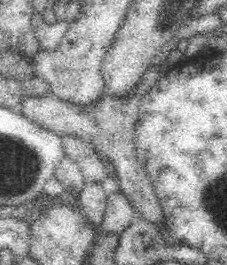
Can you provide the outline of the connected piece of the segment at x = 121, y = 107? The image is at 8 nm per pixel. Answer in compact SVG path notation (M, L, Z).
M164 61L160 68L150 67L143 77L142 83L137 89L137 98L134 98L127 104L122 102L116 102L112 98L104 97L101 102L98 102L91 112L82 112L80 108L74 108L60 100L56 99L52 95L36 95L28 97L20 97L18 101L18 114L24 116L30 123L38 126L40 129L46 130L57 136L62 133L69 133L70 135L77 135L80 139L83 139L88 144L92 144L95 150L98 152L105 152L109 156L110 161L117 168L119 177L119 191L127 199L135 217L142 221L150 223L157 231L169 231L172 236L174 232L170 230L168 224L166 224L166 217L164 211L160 206L157 193L154 186L148 179L144 168L138 163L136 159L136 152L134 149L134 125L136 117L136 107L140 101L144 91L150 89L150 86L154 85L162 75L165 75L170 64Z

